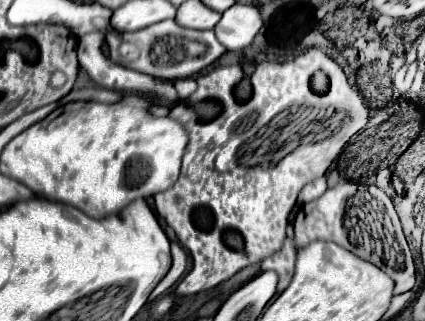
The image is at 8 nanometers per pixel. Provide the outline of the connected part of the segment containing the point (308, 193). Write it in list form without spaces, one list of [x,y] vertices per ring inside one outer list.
[[[322,177],[315,182],[306,185],[300,192],[297,203],[298,205],[304,205],[319,198],[327,190],[327,181],[325,177]]]

